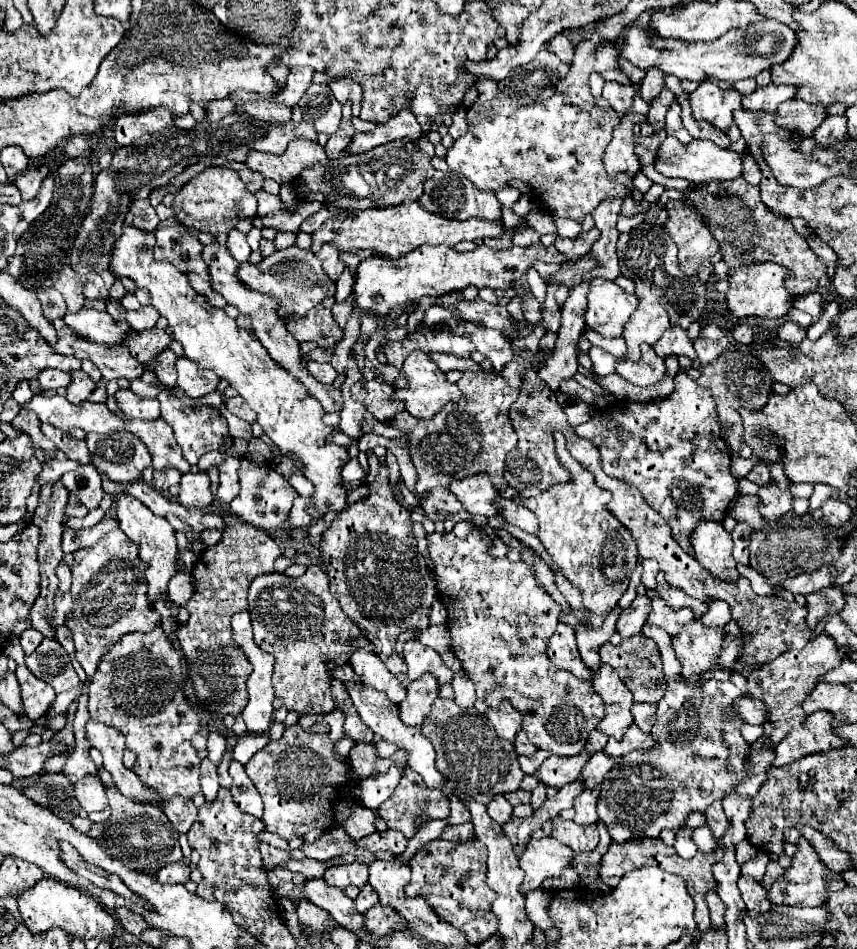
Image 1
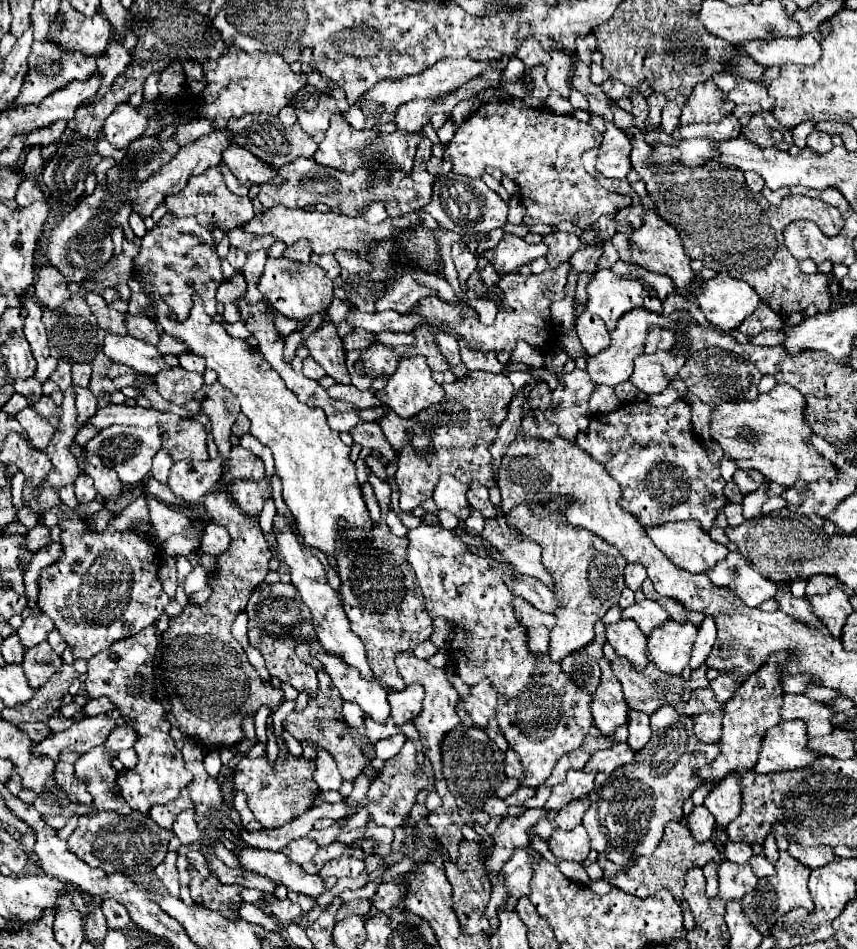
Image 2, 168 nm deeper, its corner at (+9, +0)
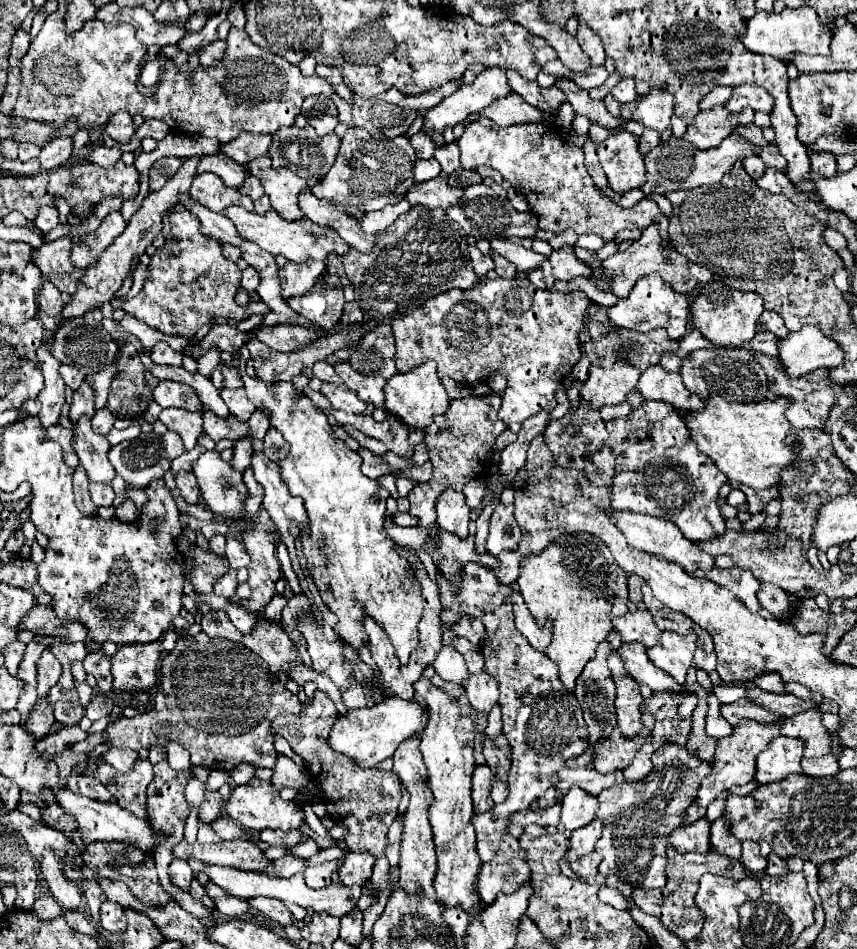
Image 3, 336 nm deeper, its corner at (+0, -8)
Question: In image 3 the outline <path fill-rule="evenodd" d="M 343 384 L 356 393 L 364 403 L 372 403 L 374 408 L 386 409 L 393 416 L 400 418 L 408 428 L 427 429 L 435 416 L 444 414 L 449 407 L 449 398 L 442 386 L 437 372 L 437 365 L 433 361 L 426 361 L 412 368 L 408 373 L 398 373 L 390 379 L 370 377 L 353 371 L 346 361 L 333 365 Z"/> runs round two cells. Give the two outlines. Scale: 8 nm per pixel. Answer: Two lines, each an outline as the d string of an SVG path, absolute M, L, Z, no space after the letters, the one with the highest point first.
M346 361L336 362L333 365L335 371L343 384L356 393L364 403L372 403L374 408L385 409L385 395L383 387L387 383L384 378L370 377L353 371L352 367Z
M426 361L412 368L408 373L398 373L387 379L383 387L385 409L400 418L408 428L427 429L435 416L444 414L449 407L449 398L442 386L433 361Z

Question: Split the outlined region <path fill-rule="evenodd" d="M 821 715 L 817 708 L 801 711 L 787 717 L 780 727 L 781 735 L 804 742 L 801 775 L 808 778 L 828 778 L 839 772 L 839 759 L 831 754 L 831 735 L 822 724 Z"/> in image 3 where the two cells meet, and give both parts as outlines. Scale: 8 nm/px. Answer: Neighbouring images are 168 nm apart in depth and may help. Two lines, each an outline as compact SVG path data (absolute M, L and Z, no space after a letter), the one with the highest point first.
M817 708L808 709L782 722L781 735L804 742L803 758L816 759L831 754L831 735L822 724L821 715Z
M823 755L816 759L803 758L801 761L801 775L808 778L828 778L839 772L839 759L835 755Z

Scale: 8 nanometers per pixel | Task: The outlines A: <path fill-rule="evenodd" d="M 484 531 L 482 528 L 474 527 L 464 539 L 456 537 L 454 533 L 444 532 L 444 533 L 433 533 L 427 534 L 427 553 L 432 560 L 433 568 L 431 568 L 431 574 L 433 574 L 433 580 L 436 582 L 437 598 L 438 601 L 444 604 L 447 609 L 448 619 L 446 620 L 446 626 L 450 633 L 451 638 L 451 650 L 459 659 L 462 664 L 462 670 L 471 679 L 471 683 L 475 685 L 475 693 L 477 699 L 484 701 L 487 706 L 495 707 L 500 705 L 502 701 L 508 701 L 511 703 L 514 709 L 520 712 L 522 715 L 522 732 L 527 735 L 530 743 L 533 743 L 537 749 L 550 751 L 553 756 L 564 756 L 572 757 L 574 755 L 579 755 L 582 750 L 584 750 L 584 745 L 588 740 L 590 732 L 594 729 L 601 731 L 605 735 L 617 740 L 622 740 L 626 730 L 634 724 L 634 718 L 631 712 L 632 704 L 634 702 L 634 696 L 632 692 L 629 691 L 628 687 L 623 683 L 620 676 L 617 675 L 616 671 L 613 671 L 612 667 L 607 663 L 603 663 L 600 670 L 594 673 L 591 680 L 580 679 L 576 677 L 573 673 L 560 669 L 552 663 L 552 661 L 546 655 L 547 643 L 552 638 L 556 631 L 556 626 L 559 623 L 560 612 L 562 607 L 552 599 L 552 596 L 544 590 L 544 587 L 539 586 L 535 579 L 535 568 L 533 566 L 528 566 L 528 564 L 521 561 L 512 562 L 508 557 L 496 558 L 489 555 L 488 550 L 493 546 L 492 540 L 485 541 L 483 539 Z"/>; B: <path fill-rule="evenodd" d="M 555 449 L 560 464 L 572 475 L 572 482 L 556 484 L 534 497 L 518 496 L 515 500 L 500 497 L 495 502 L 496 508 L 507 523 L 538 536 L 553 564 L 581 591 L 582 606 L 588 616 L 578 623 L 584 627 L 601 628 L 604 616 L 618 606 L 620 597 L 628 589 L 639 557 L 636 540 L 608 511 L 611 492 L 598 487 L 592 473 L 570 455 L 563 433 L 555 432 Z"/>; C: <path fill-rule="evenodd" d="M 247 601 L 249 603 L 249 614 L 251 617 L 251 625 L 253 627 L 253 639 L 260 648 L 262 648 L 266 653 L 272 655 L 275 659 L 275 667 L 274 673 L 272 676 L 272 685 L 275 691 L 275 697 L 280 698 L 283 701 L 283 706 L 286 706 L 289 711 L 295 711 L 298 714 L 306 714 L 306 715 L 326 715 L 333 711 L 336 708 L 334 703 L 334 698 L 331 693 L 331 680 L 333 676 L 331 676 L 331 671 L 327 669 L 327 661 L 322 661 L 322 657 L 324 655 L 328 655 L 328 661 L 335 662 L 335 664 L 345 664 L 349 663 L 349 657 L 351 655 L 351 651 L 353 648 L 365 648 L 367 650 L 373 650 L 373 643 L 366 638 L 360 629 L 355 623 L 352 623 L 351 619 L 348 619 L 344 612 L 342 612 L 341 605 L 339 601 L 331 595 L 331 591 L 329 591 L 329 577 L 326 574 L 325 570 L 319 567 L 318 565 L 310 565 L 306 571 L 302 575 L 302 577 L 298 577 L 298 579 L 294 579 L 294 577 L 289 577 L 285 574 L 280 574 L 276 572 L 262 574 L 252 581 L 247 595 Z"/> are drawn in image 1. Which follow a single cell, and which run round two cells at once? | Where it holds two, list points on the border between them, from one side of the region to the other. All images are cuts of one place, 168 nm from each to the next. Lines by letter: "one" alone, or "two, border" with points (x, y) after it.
A: two, border (591, 680), (593, 690), (603, 700), (604, 706), (603, 716), (597, 723), (597, 728)
B: two, border (514, 501), (525, 506), (536, 518), (535, 533)
C: one

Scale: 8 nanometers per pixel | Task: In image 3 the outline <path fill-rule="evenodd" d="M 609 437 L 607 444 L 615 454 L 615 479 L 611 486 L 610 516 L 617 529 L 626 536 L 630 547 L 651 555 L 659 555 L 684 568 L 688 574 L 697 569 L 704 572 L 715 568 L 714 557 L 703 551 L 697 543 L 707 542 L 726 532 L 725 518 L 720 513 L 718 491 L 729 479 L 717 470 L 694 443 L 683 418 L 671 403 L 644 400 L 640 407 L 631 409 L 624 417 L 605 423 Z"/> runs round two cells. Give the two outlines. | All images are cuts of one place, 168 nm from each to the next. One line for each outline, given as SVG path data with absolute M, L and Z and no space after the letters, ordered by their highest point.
M644 400L640 407L631 409L624 417L605 423L609 437L607 444L615 454L615 479L611 486L611 511L633 511L644 515L668 519L679 527L682 534L692 542L707 542L726 532L725 518L720 513L718 491L729 479L717 470L709 459L694 443L683 418L671 403Z
M627 510L611 511L610 516L617 529L626 536L628 545L638 551L664 557L668 561L680 565L688 574L693 573L697 569L708 572L715 568L714 557L706 553L706 551L703 551L697 545L697 542L692 542L686 538L679 527L675 523L668 521L668 519L661 519L660 517Z

